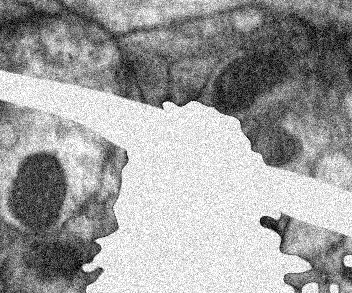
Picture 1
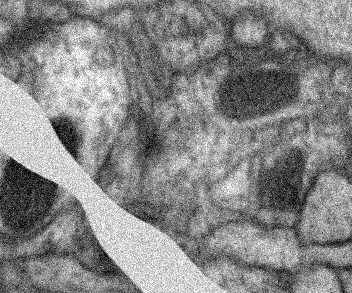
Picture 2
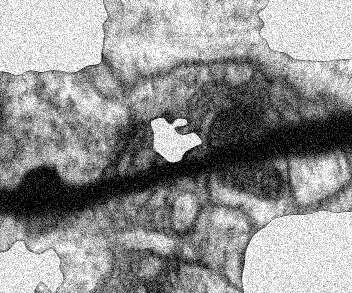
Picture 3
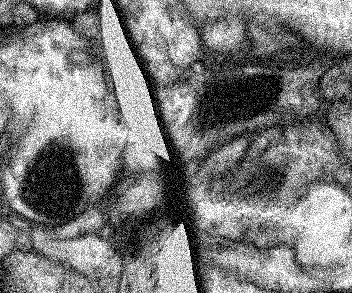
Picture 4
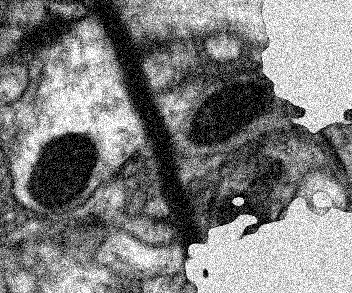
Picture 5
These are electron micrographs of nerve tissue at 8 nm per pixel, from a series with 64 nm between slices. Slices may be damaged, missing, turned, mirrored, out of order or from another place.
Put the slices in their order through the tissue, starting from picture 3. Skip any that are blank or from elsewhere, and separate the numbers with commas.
3, 1, 5, 2, 4

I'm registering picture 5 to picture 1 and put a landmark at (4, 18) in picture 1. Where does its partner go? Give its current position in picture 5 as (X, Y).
(27, 30)

